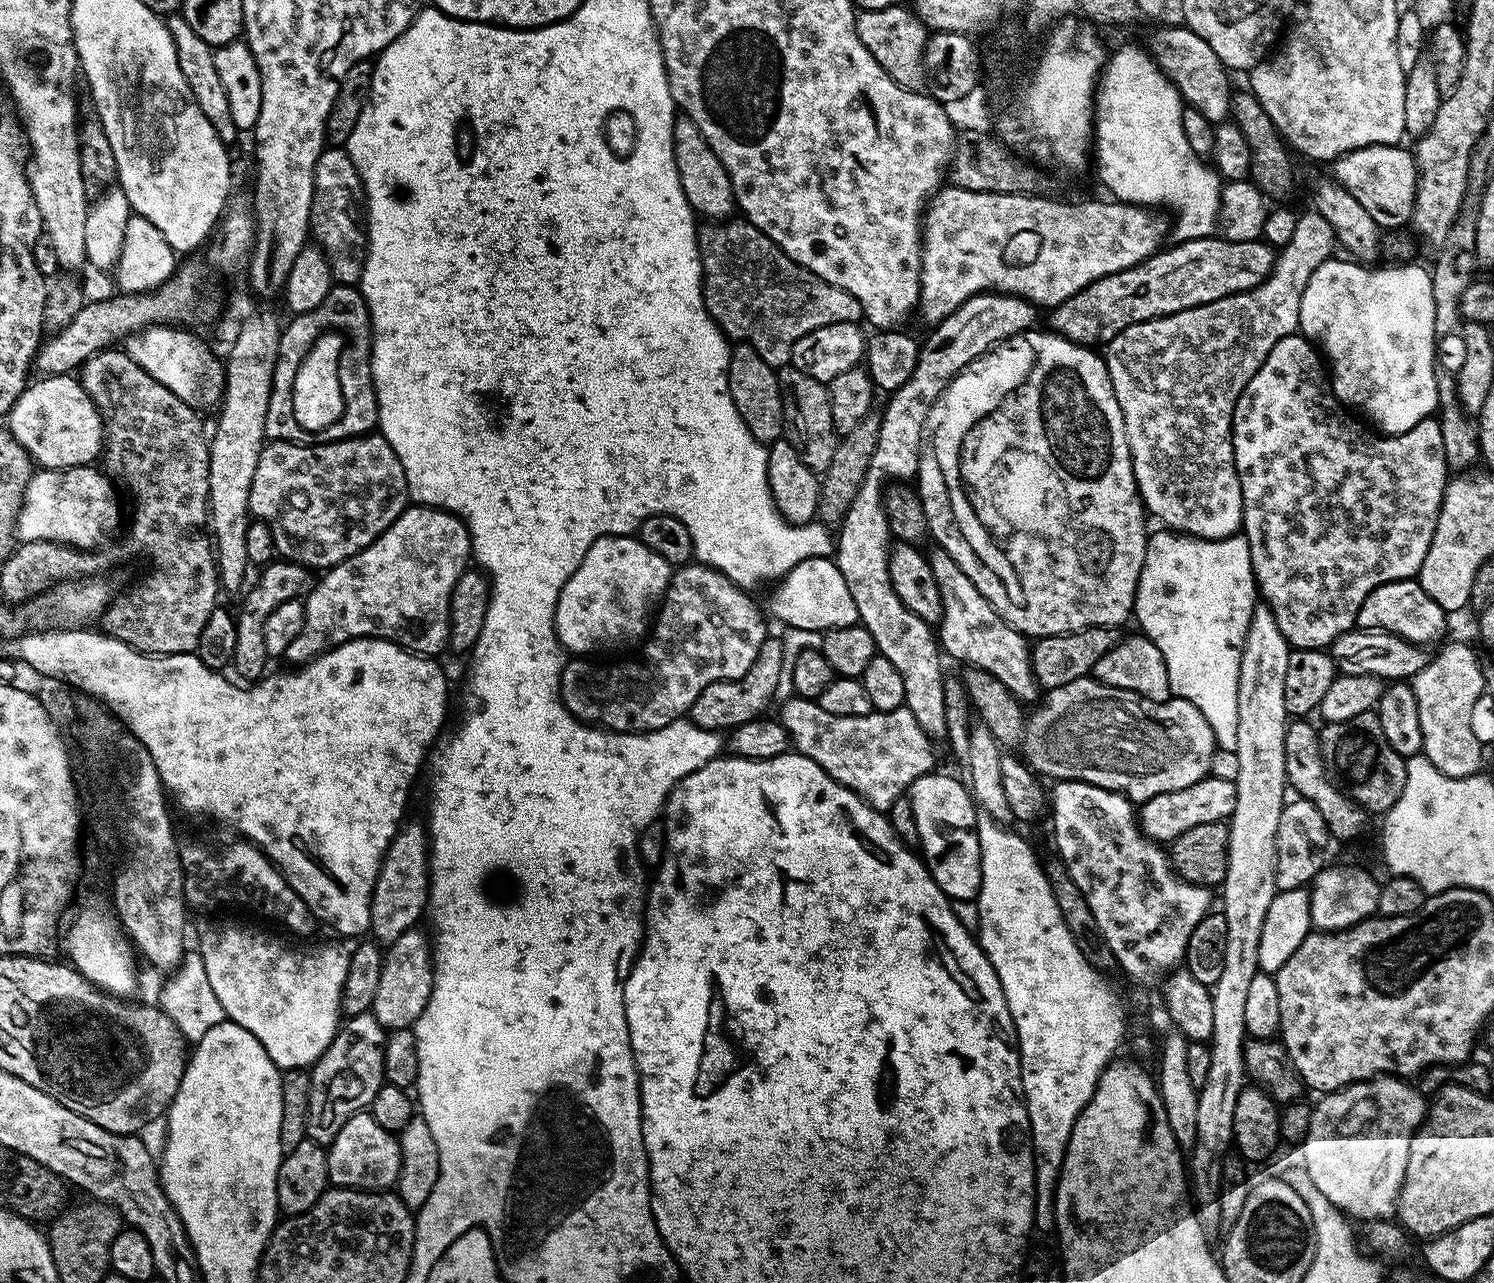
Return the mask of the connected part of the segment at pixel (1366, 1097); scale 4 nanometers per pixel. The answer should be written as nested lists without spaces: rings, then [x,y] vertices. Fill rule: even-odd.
[[[1378,1076],[1360,1080],[1319,1097],[1312,1108],[1310,1130],[1302,1145],[1302,1166],[1310,1174],[1314,1186],[1330,1198],[1336,1208],[1349,1217],[1357,1216],[1360,1222],[1392,1220],[1396,1216],[1398,1194],[1406,1174],[1406,1158],[1410,1158],[1410,1142],[1416,1129],[1424,1123],[1426,1100],[1407,1079],[1395,1076]]]

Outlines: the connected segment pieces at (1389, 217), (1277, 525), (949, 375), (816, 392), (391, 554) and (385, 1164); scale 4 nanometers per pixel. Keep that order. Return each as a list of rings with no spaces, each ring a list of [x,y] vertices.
[[[1375,144],[1369,148],[1359,148],[1353,152],[1347,152],[1345,156],[1335,161],[1335,183],[1341,184],[1347,192],[1352,194],[1358,202],[1362,202],[1362,210],[1374,218],[1374,222],[1384,230],[1396,230],[1399,224],[1407,225],[1412,215],[1412,203],[1416,200],[1416,158],[1411,151],[1404,146],[1394,144]]]
[[[1293,334],[1282,338],[1274,346],[1274,350],[1270,350],[1266,362],[1262,362],[1254,378],[1246,382],[1232,415],[1234,462],[1238,482],[1242,486],[1244,507],[1242,534],[1250,546],[1252,573],[1256,576],[1256,587],[1263,603],[1267,604],[1274,614],[1278,622],[1278,630],[1282,630],[1282,634],[1293,649],[1327,649],[1343,632],[1351,632],[1357,627],[1358,610],[1364,599],[1375,588],[1395,580],[1413,579],[1419,573],[1422,562],[1426,558],[1426,550],[1430,548],[1430,538],[1434,538],[1440,507],[1446,499],[1447,492],[1444,491],[1448,488],[1450,469],[1444,457],[1439,419],[1429,418],[1418,422],[1418,426],[1414,426],[1414,430],[1406,430],[1406,434],[1386,436],[1377,434],[1375,431],[1367,432],[1354,417],[1347,416],[1344,412],[1347,412],[1345,405],[1341,404],[1332,393],[1332,385],[1326,375],[1326,364],[1321,353],[1314,347],[1313,341],[1305,340],[1303,335]]]
[[[983,292],[962,302],[954,314],[929,331],[932,333],[920,344],[918,366],[914,366],[914,374],[906,378],[897,392],[887,397],[888,405],[880,416],[878,446],[872,455],[872,465],[854,502],[850,502],[850,510],[846,510],[838,525],[840,536],[838,532],[834,540],[834,561],[857,603],[859,623],[870,630],[870,634],[874,634],[877,653],[890,658],[890,663],[902,674],[906,689],[904,703],[910,714],[918,718],[918,724],[929,738],[944,738],[948,734],[944,693],[946,676],[940,665],[942,649],[933,625],[902,606],[894,594],[888,565],[888,553],[893,547],[894,537],[884,509],[886,485],[889,482],[911,481],[911,476],[913,479],[919,473],[928,415],[936,399],[943,394],[944,387],[989,348],[1029,331],[1035,325],[1032,323],[1036,320],[1036,312],[1037,305],[1023,300],[1021,296]]]
[[[785,366],[777,371],[782,410],[784,411],[783,439],[798,450],[798,458],[810,466],[810,470],[822,474],[830,466],[830,458],[834,458],[834,450],[838,437],[834,430],[834,418],[830,418],[830,394],[828,385],[818,382],[818,378],[810,378],[810,374],[802,374],[802,370]]]
[[[423,506],[405,508],[370,546],[327,569],[321,575],[324,577],[321,580],[319,577],[313,583],[303,601],[304,625],[298,638],[290,642],[283,659],[292,663],[289,665],[303,666],[313,656],[328,652],[357,636],[378,636],[382,640],[393,640],[395,644],[421,656],[439,657],[439,652],[445,651],[448,643],[450,594],[454,590],[454,582],[458,582],[458,578],[469,567],[471,555],[472,539],[468,528],[453,512]]]
[[[371,1111],[354,1114],[338,1138],[327,1145],[328,1178],[338,1188],[358,1188],[366,1192],[388,1190],[393,1187],[400,1173],[400,1142],[393,1133],[382,1130],[374,1122]]]

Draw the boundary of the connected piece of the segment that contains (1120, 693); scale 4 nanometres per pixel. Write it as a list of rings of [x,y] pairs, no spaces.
[[[1091,678],[1075,680],[1066,686],[1049,688],[1045,696],[1048,697],[1045,698],[1044,705],[1033,716],[1031,713],[1027,717],[1024,726],[1024,743],[1022,745],[1023,759],[1030,765],[1031,770],[1041,777],[1047,778],[1047,776],[1052,776],[1051,779],[1053,781],[1081,780],[1087,784],[1094,785],[1096,788],[1120,792],[1133,802],[1143,802],[1154,798],[1158,794],[1170,794],[1170,790],[1186,790],[1186,786],[1194,786],[1194,782],[1198,782],[1209,775],[1212,756],[1217,752],[1214,730],[1210,726],[1210,722],[1206,722],[1206,718],[1202,718],[1198,706],[1194,706],[1190,702],[1179,698],[1169,698],[1162,702],[1154,702],[1153,700],[1147,700],[1145,696],[1139,696],[1137,692],[1106,686]]]

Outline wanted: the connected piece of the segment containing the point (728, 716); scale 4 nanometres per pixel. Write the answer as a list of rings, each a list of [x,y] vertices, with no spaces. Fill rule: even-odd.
[[[769,638],[762,642],[762,646],[758,650],[758,658],[750,666],[750,670],[746,670],[746,674],[737,680],[723,680],[722,682],[714,682],[710,686],[706,686],[706,690],[702,690],[702,694],[698,694],[698,698],[694,698],[692,703],[692,711],[690,719],[692,723],[700,728],[705,728],[711,732],[723,733],[725,730],[737,728],[742,722],[750,722],[751,720],[761,719],[765,715],[764,712],[768,708],[771,700],[777,699],[776,691],[780,685],[780,680],[786,675],[786,660],[784,664],[784,648],[775,638]]]

